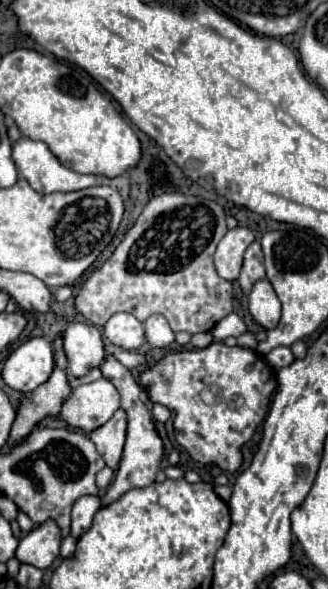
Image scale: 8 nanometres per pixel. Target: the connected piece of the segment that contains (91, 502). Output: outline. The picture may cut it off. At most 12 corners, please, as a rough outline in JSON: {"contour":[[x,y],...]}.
{"contour":[[83,496],[73,504],[71,536],[81,538],[101,508],[99,498]]}

